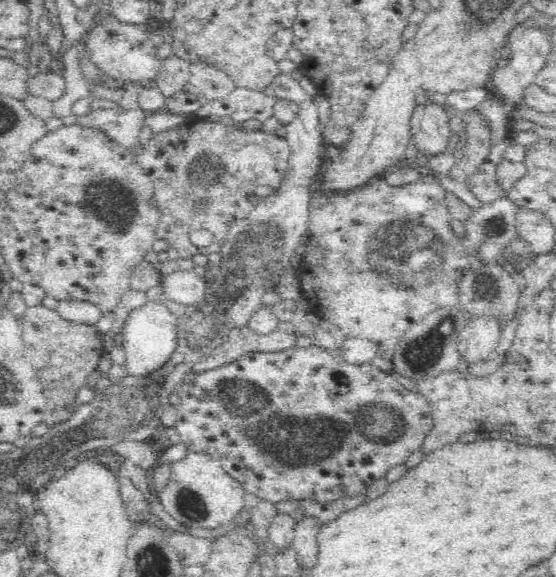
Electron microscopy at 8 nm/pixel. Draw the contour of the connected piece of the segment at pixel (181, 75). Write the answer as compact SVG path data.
M173 53L160 60L156 70L154 85L161 89L165 97L188 86L190 61Z

